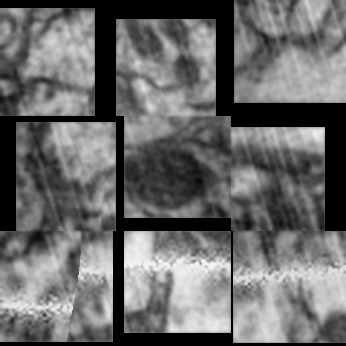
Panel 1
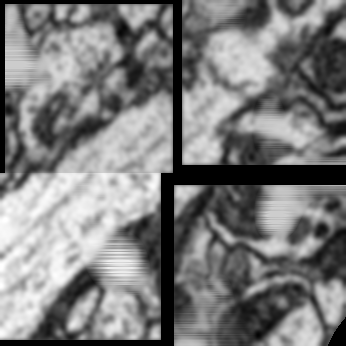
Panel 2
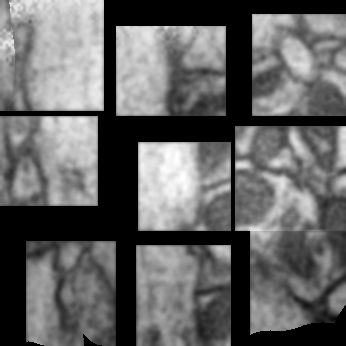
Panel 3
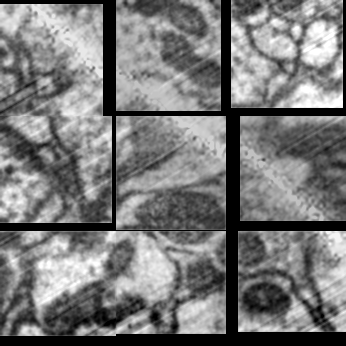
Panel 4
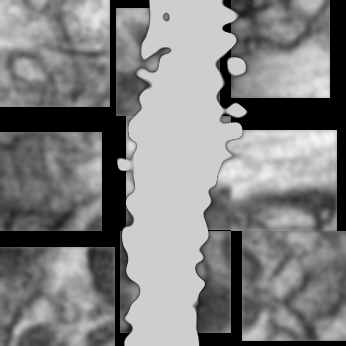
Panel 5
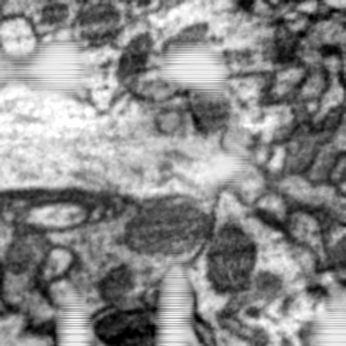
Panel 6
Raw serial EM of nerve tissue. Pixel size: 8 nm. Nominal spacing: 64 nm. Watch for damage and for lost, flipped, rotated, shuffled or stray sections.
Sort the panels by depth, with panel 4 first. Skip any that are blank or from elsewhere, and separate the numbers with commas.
4, 1, 6, 5, 2, 3

